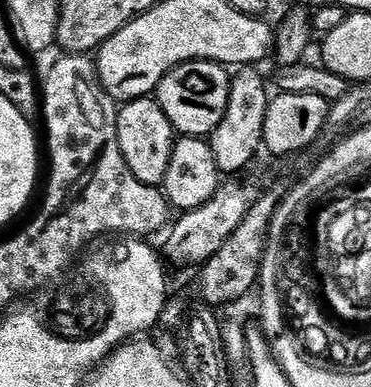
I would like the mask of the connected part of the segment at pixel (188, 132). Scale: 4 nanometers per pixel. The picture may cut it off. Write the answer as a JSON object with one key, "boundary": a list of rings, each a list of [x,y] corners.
{"boundary":[[[197,59],[194,63],[182,63],[160,81],[157,101],[169,117],[171,126],[183,137],[207,137],[217,129],[225,117],[229,105],[231,75],[221,63],[211,63],[208,59]]]}

